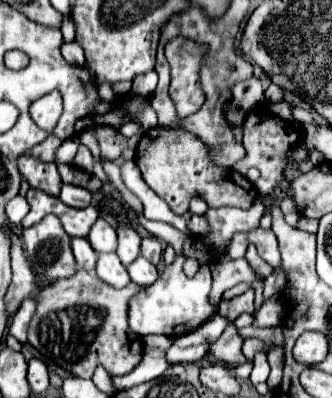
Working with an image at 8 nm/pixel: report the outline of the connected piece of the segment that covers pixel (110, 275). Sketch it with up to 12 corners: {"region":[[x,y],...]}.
{"region":[[99,254],[97,276],[115,286],[127,286],[129,274],[119,256]]}

